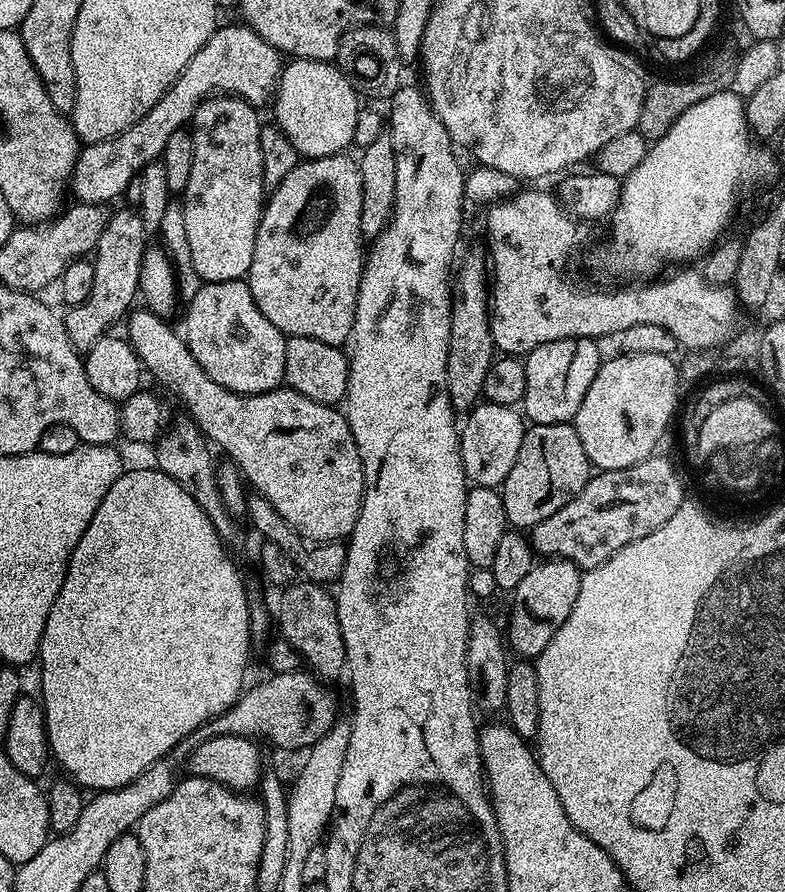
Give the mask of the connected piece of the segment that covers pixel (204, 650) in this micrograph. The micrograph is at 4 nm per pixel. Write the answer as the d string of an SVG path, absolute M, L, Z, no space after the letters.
M149 466L149 468L136 468L133 472L125 470L121 472L120 477L114 482L114 486L110 486L110 490L106 490L106 498L102 498L102 506L98 506L98 510L94 510L94 518L90 518L90 526L86 526L86 534L82 534L82 538L78 538L78 546L74 546L74 550L70 554L70 562L64 575L62 590L58 590L58 598L54 598L54 606L50 606L50 618L46 618L46 630L42 630L42 642L38 653L38 665L40 664L40 692L38 691L38 696L44 706L44 725L48 731L50 756L55 763L57 760L64 767L63 775L71 780L73 784L84 790L92 788L91 791L93 793L126 786L131 780L138 778L138 774L142 774L142 770L146 770L154 762L158 762L162 757L167 756L172 748L178 746L190 733L196 732L206 721L222 715L231 704L235 704L240 699L240 693L246 684L244 671L248 668L250 596L248 596L247 590L244 589L244 580L240 577L240 572L236 569L235 562L228 557L228 552L229 549L218 538L210 518L206 518L202 506L198 506L198 502L194 502L194 498L190 498L190 494L186 494L186 490L182 490L182 486L178 486L178 482L174 482L174 478L170 478L165 472L161 472L159 468Z

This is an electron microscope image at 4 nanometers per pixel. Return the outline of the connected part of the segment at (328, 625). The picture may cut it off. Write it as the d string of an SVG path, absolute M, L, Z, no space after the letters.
M303 578L297 579L279 593L280 632L279 635L300 655L301 661L321 681L333 682L346 668L342 626L338 626L336 597L323 584L313 584Z

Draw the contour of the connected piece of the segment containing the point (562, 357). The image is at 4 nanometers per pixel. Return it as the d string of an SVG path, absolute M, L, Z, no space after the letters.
M562 338L558 342L546 342L524 360L526 370L526 394L522 401L522 412L532 424L566 424L575 421L578 406L594 382L602 363L600 348L595 339Z

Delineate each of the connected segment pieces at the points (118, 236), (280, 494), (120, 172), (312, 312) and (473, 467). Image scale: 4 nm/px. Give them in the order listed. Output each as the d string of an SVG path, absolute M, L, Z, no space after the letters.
M113 211L98 238L92 260L94 286L90 290L90 298L86 298L86 302L81 304L71 305L67 309L68 312L63 313L66 334L70 334L70 342L81 354L86 354L90 346L94 346L94 342L109 335L115 329L112 327L115 326L116 319L120 315L123 317L133 307L131 304L138 300L140 267L146 247L146 229L139 211L128 211L132 212Z
M147 310L135 312L127 317L126 339L138 354L143 371L147 375L149 372L166 391L173 392L184 403L188 411L185 413L217 449L220 447L228 455L225 457L236 465L251 491L266 498L266 502L270 502L270 506L274 506L274 510L278 510L278 514L282 514L282 518L286 518L286 522L306 538L340 542L351 537L364 501L364 467L347 415L331 404L310 402L306 394L298 394L287 386L253 396L230 390L214 382L214 378L198 366L198 358L194 358L188 349L183 335L177 329L175 332L165 317Z
M235 22L217 27L206 46L190 58L186 70L126 130L122 130L117 136L111 136L109 140L99 140L93 144L84 144L80 149L80 157L76 159L76 165L70 177L70 192L76 195L75 199L82 204L107 205L107 200L116 200L125 195L130 182L139 177L144 167L150 162L160 160L166 150L166 141L170 134L181 131L191 121L196 108L203 100L217 93L226 96L239 96L247 104L261 106L273 99L276 95L276 86L280 82L282 71L282 56L270 42L248 27L243 22Z
M337 154L334 156L323 156L322 158L304 158L297 164L277 188L271 189L264 205L264 213L260 216L258 234L254 238L254 258L250 262L250 270L246 277L246 283L258 310L266 314L266 318L285 337L297 336L298 338L318 338L318 342L344 346L349 343L352 327L354 326L354 310L358 302L358 286L364 269L364 257L366 255L366 240L360 234L362 226L362 174L359 163L352 160L348 154Z
M481 402L467 413L460 433L460 453L464 474L478 488L499 489L503 485L506 474L514 467L514 458L518 458L518 450L522 446L526 420L516 408L507 408Z

